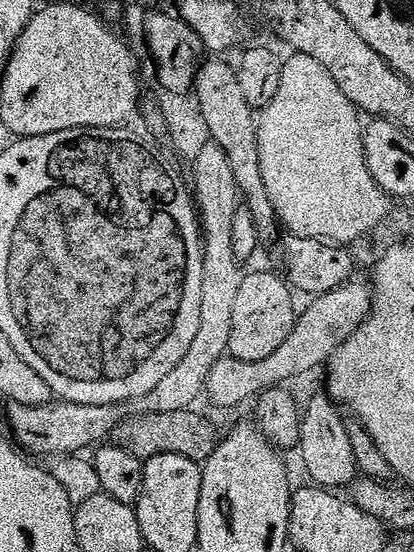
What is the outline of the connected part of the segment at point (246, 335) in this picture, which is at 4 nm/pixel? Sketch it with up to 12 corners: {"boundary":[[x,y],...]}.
{"boundary":[[251,273],[229,354],[246,363],[286,343],[298,316],[283,276]]}

